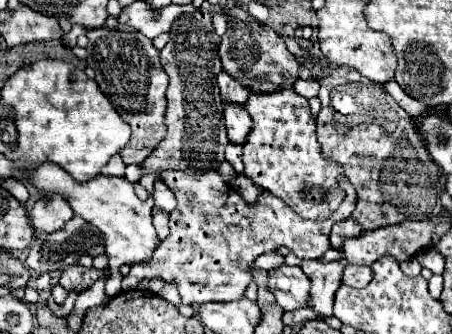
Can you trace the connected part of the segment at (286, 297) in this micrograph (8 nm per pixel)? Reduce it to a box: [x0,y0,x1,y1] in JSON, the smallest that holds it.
[267,265,311,311]

